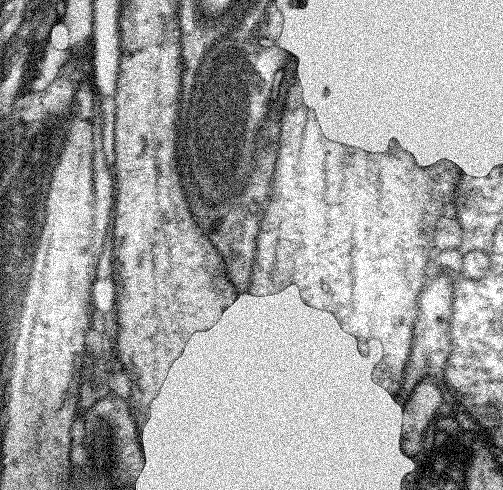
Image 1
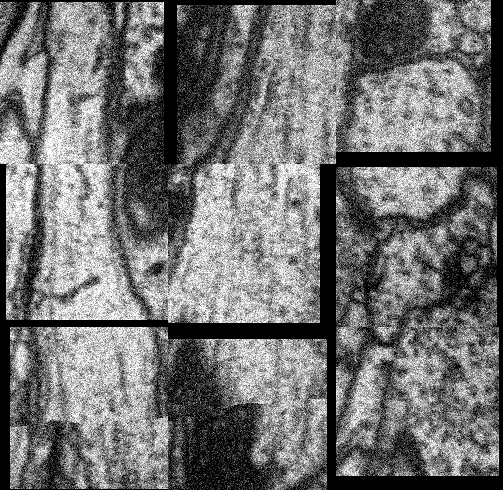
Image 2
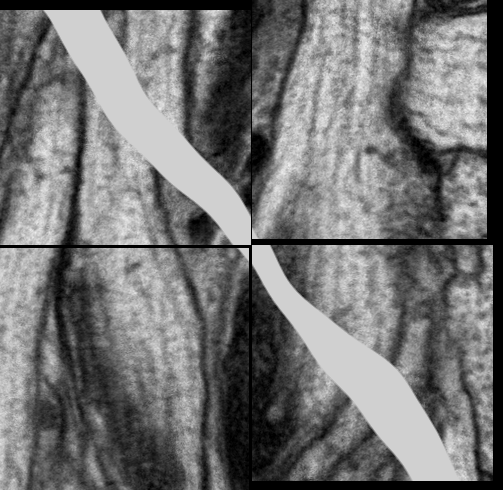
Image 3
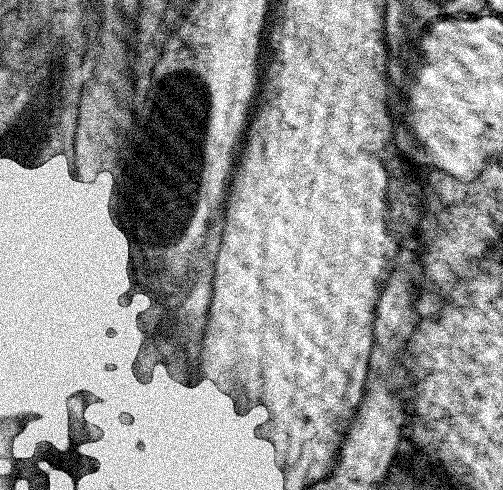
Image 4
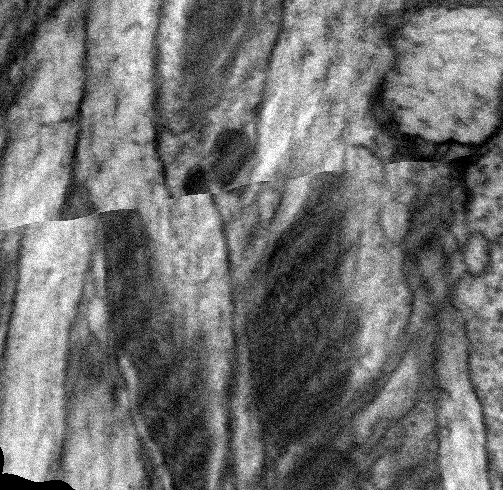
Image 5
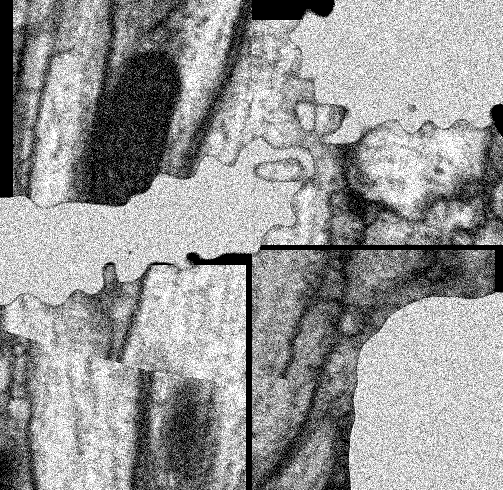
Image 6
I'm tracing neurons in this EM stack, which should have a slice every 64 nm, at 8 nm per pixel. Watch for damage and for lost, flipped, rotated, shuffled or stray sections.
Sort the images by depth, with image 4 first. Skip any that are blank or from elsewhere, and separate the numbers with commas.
4, 6, 1, 2, 3, 5

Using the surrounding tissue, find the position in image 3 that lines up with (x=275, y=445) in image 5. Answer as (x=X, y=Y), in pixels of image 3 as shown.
(x=243, y=488)

